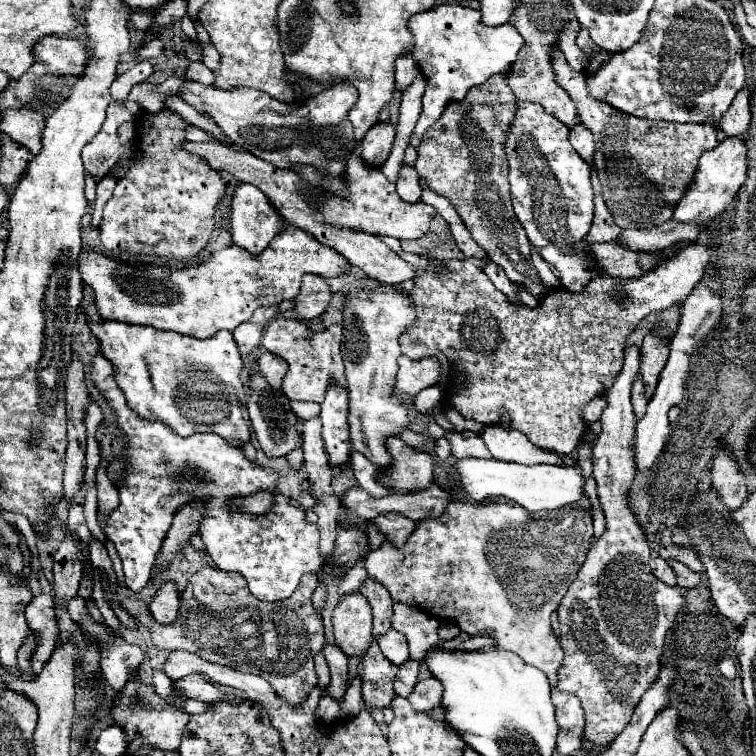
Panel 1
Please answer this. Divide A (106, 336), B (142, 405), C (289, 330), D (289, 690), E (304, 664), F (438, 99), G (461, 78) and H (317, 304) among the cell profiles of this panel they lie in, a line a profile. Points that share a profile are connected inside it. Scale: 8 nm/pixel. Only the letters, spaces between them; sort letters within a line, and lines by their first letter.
A B
C
D E
F G
H

